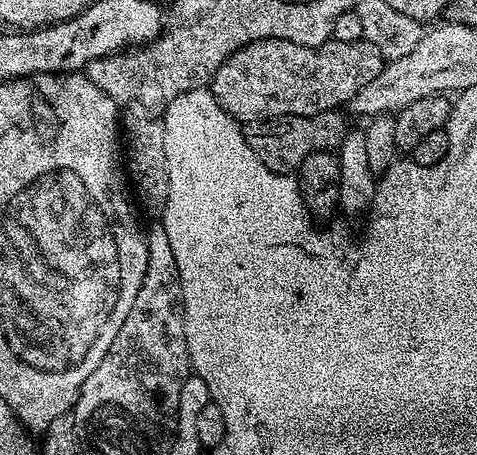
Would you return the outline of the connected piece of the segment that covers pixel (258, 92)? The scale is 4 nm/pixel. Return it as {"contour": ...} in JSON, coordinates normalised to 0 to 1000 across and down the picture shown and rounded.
{"contour":[[[553,86],[520,95],[509,108],[497,108],[470,138],[461,138],[436,191],[453,226],[461,226],[461,235],[470,235],[470,244],[478,244],[478,253],[486,253],[493,266],[570,266],[577,257],[662,253],[715,242],[751,207],[755,191],[771,191],[771,182],[797,165],[803,141],[797,110],[763,88],[713,95],[694,86],[662,103],[637,103],[595,86]]]}

